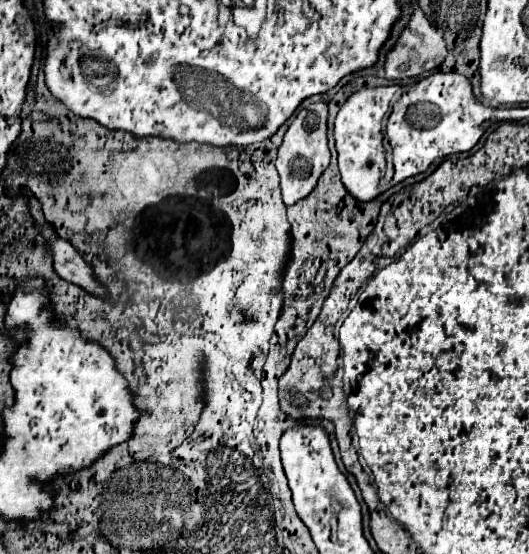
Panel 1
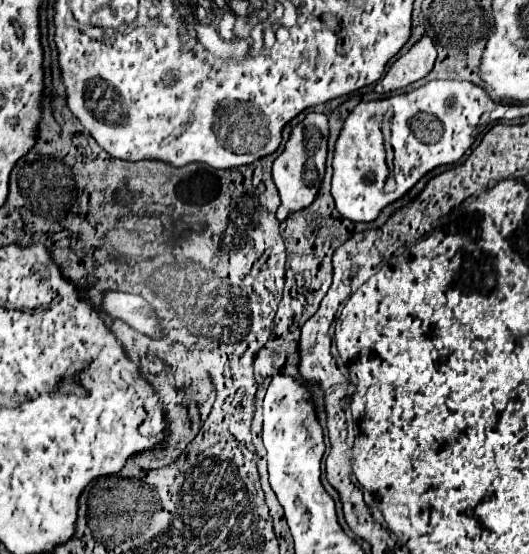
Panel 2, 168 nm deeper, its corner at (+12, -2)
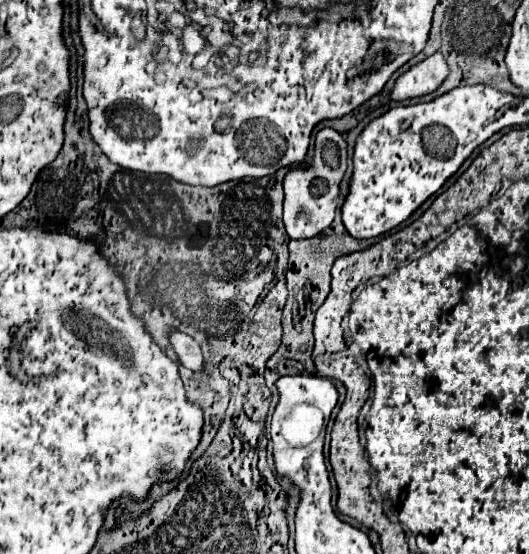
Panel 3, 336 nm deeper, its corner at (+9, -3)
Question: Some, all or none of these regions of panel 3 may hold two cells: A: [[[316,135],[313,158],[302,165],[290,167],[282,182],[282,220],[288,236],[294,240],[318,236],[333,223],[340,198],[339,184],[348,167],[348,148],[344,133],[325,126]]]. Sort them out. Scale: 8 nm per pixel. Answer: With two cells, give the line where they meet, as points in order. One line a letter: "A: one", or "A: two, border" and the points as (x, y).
A: one

